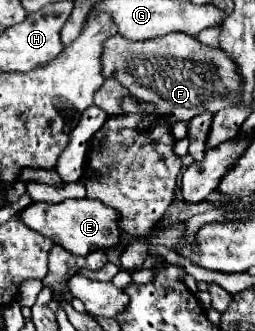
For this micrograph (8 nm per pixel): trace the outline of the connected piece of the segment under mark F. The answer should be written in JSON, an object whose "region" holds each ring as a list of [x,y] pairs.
{"region":[[[171,33],[145,41],[129,41],[113,35],[103,43],[103,77],[119,81],[133,97],[155,103],[169,123],[189,121],[203,111],[217,113],[239,97],[235,63],[221,49],[203,47],[195,37]]]}

